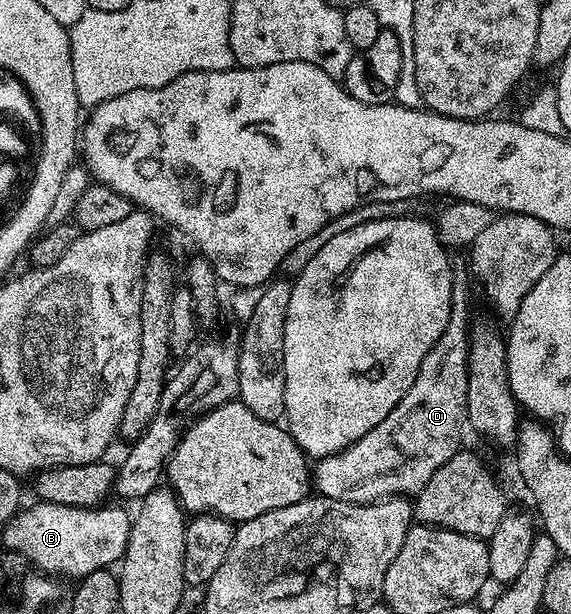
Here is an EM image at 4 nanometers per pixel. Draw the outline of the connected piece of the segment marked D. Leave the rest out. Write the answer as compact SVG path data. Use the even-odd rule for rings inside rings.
M461 265L449 266L452 309L447 327L420 363L419 375L391 414L343 452L316 462L313 485L320 496L366 505L387 497L415 495L426 486L435 471L451 459L451 455L460 452L461 437L467 423L471 269L461 269Z

